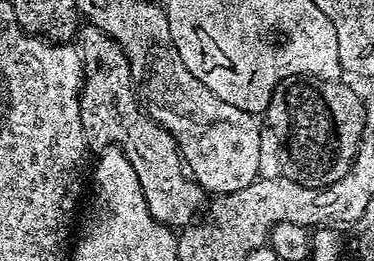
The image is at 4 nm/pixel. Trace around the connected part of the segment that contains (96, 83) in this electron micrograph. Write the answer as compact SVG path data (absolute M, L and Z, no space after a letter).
M82 26L80 39L79 50L85 77L81 81L79 117L83 121L88 146L108 149L116 145L124 150L135 169L135 175L139 177L147 209L160 223L180 229L194 222L198 214L196 211L203 207L203 188L200 182L194 181L187 174L186 164L177 150L173 134L160 127L145 112L138 88L131 77L131 65L123 49L97 27Z

